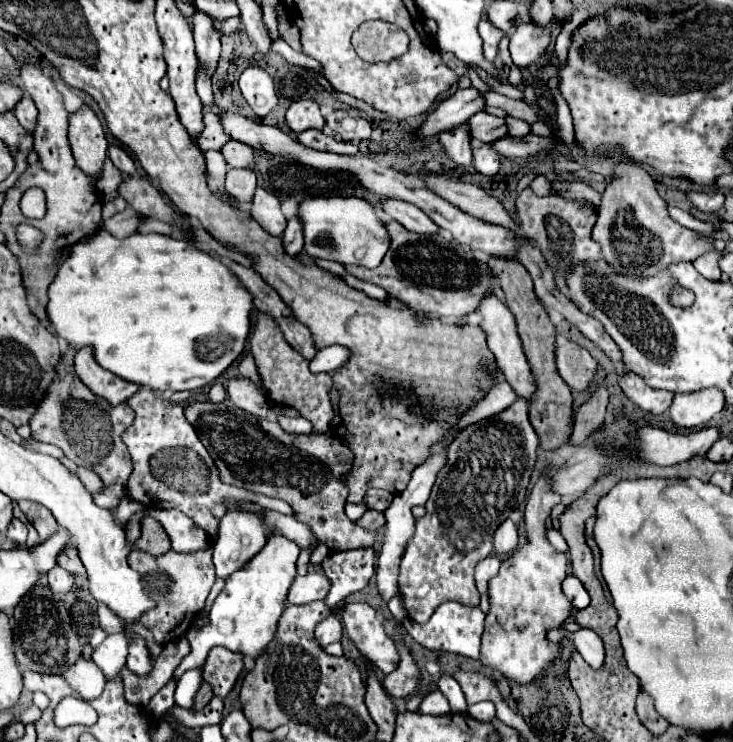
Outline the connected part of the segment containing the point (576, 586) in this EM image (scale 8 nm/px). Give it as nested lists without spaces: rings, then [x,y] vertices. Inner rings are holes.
[[[568,575],[568,577],[566,577],[566,581],[564,581],[564,593],[566,593],[568,601],[570,601],[576,609],[584,609],[584,607],[588,607],[588,603],[590,603],[588,591],[586,591],[584,585],[580,583],[580,579],[574,577],[574,575]]]

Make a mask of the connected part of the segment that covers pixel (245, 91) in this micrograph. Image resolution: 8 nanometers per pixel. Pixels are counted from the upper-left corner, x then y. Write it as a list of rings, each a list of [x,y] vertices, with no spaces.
[[[248,67],[240,75],[240,91],[258,117],[266,117],[278,105],[274,81],[262,67]]]

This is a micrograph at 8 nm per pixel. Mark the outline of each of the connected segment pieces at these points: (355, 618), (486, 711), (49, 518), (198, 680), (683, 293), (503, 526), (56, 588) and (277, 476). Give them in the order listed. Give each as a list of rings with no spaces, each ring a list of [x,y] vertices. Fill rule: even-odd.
[[[350,603],[342,611],[344,631],[354,639],[358,651],[382,673],[390,673],[398,665],[398,651],[388,637],[380,615],[368,603]]]
[[[480,701],[468,707],[468,715],[476,721],[492,721],[496,717],[496,707],[492,701]]]
[[[20,501],[18,505],[20,505],[20,511],[26,515],[28,523],[38,531],[42,541],[44,541],[44,537],[50,537],[50,533],[54,533],[58,529],[54,515],[44,505],[38,505],[36,501]]]
[[[194,669],[194,671],[186,671],[176,685],[176,693],[174,693],[174,701],[180,707],[192,707],[194,703],[194,695],[198,691],[198,687],[202,685],[202,669]]]
[[[672,285],[670,289],[670,303],[676,307],[688,307],[694,301],[694,293],[680,287],[680,285]]]
[[[506,519],[504,523],[500,523],[500,527],[496,529],[494,537],[492,537],[492,545],[496,553],[510,553],[516,549],[518,545],[518,531],[512,519]]]
[[[54,567],[50,569],[48,577],[48,587],[52,589],[52,593],[68,593],[74,585],[74,577],[70,573],[66,573],[62,567]]]
[[[230,399],[226,401],[194,401],[186,405],[186,419],[194,425],[224,483],[286,501],[294,509],[294,515],[308,523],[316,539],[326,543],[330,551],[374,545],[376,533],[362,529],[344,513],[348,497],[346,475],[354,463],[354,453],[346,441],[332,433],[292,435],[278,421],[254,417],[238,409]]]

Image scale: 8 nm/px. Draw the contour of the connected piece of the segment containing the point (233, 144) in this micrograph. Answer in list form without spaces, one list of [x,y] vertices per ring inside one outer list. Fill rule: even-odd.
[[[230,139],[222,147],[222,155],[230,167],[250,169],[254,165],[254,149],[250,149],[250,145],[242,145],[240,141],[234,141],[234,139]]]

